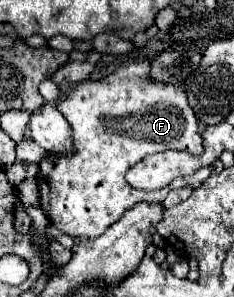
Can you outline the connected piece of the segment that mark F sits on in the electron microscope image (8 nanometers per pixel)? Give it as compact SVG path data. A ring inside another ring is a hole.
M130 63L114 71L112 75L96 81L82 81L74 91L68 93L66 99L58 103L58 111L66 117L70 127L74 129L74 155L72 157L56 157L48 155L40 163L38 185L40 185L40 207L44 215L56 225L62 233L80 239L94 239L106 231L112 223L116 223L124 211L144 201L144 191L130 191L124 175L126 171L156 151L188 151L190 155L200 155L204 151L202 137L198 133L198 121L194 111L188 105L186 91L182 85L164 85L150 83L148 79L150 63Z

